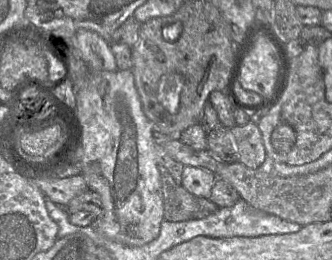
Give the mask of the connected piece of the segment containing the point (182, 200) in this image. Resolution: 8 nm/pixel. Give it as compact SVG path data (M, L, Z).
M158 165L163 197L164 219L181 222L202 219L216 212L219 207L207 198L189 193L177 184L164 165Z

